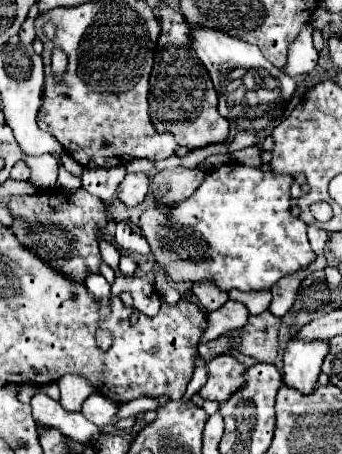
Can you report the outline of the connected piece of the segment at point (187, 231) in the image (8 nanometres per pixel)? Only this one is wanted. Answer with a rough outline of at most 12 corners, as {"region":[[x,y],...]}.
{"region":[[226,163],[140,217],[176,283],[262,291],[316,255],[290,175]]}

